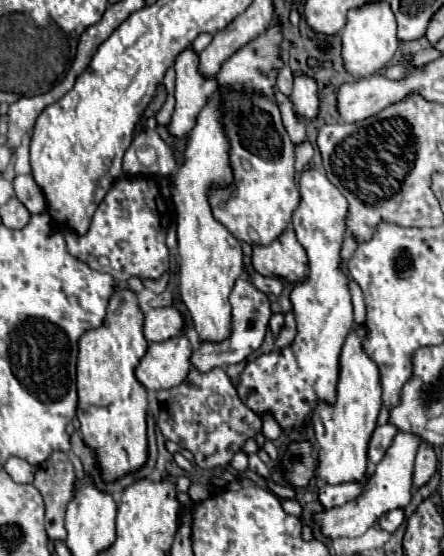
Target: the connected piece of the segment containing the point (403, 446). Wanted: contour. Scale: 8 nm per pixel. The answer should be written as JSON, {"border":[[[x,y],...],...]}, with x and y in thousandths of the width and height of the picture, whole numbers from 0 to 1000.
{"border":[[[896,775],[883,800],[874,804],[865,826],[842,840],[833,862],[824,865],[824,872],[815,879],[815,890],[806,890],[802,897],[793,897],[788,905],[779,905],[770,912],[725,919],[721,926],[707,930],[707,937],[721,944],[725,959],[734,966],[743,966],[743,969],[757,969],[757,966],[811,966],[865,923],[919,908],[923,890],[928,890],[928,847],[932,847],[932,822],[937,822],[941,800],[946,800],[941,782]]]}

